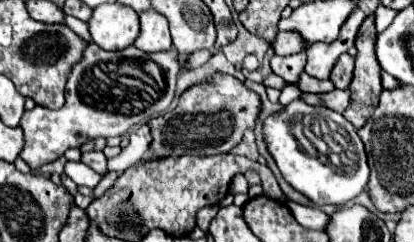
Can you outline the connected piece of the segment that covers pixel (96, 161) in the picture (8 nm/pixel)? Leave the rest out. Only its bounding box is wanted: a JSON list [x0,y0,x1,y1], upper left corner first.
[80,150,106,174]

